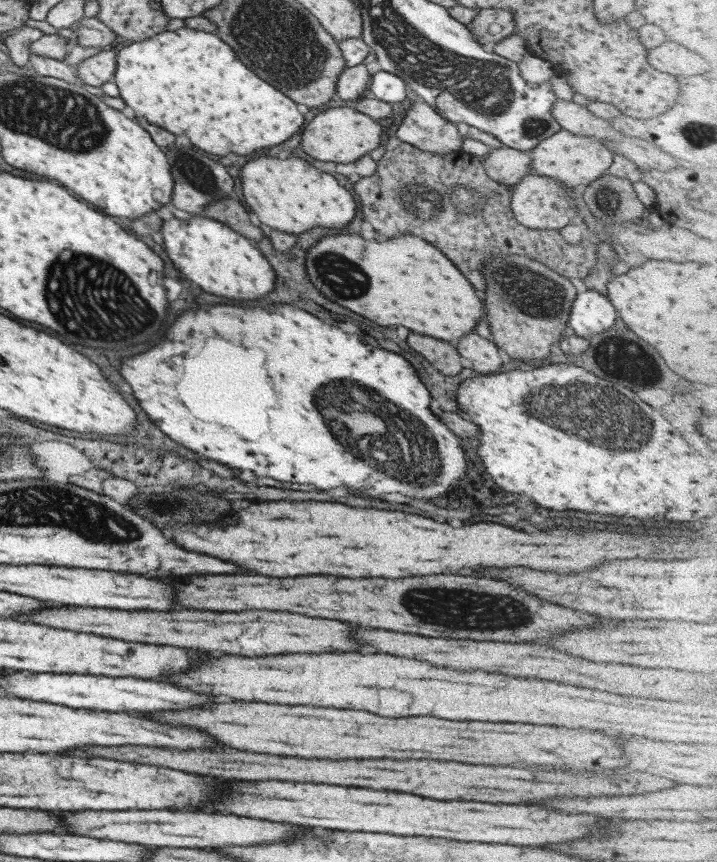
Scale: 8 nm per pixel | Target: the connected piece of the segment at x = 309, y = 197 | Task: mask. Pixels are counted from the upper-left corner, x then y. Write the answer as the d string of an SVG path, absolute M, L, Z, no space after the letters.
M256 158L242 168L242 192L246 204L254 211L260 222L280 232L302 234L316 226L344 228L356 216L354 196L327 172L318 172L302 158Z

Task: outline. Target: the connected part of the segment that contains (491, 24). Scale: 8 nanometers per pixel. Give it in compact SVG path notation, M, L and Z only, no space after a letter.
M482 9L467 25L480 45L497 44L515 32L510 9Z

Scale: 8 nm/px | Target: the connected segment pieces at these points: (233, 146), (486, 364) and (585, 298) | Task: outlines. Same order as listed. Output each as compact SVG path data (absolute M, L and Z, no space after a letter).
M183 27L176 31L166 31L155 34L153 38L148 40L132 42L128 46L116 48L117 67L113 80L118 85L119 96L124 100L127 111L135 118L146 118L150 124L156 124L160 128L166 128L172 134L184 134L190 138L190 142L194 142L194 146L210 152L210 154L218 154L218 156L226 156L226 154L252 154L258 152L262 148L270 148L270 146L278 146L286 140L290 140L304 124L304 116L298 110L298 104L292 102L288 96L284 96L282 92L278 92L276 88L272 88L270 84L266 84L264 80L260 80L254 72L250 72L240 60L236 60L236 54L232 52L232 48L222 41L215 33L202 32L192 28Z
M469 332L454 344L465 363L481 375L498 373L503 364L498 347L492 339Z
M588 289L577 293L568 320L568 330L582 338L602 334L616 322L617 310L606 295Z

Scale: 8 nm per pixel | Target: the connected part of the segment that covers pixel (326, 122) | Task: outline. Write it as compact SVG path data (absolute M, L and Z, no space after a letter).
M330 108L318 114L302 132L302 148L306 154L324 162L348 164L378 148L382 136L382 126L370 116L352 108Z

